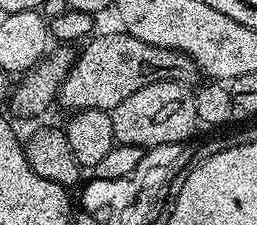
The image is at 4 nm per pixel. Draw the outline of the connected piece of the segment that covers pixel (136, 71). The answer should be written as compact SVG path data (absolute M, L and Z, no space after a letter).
M123 31L104 33L101 37L93 36L84 47L84 50L81 48L77 52L76 62L72 64L72 69L60 88L59 104L61 106L64 104L68 111L82 109L110 111L118 107L122 99L134 95L134 91L142 91L142 87L150 83L173 81L191 86L192 80L198 77L195 60L190 54L142 43L142 39L134 39Z

